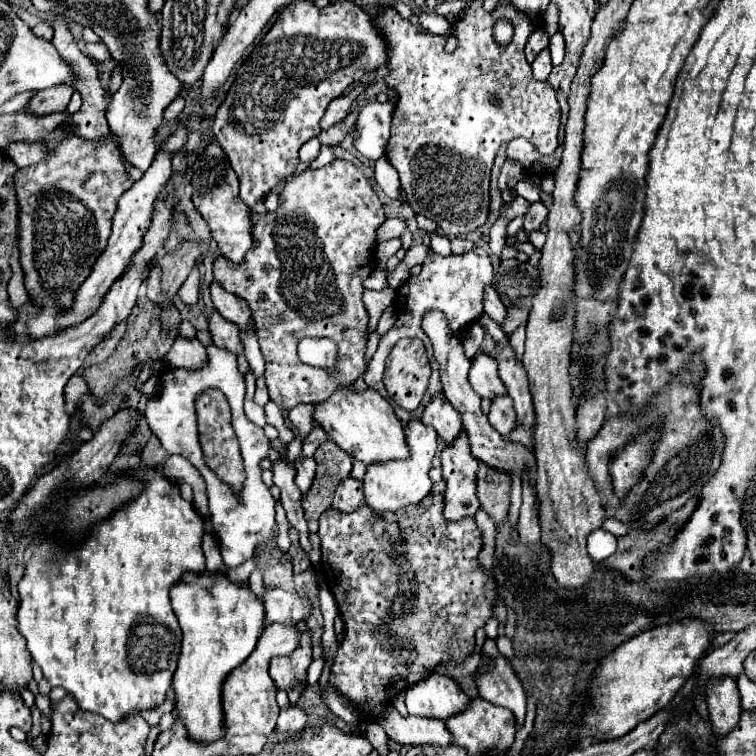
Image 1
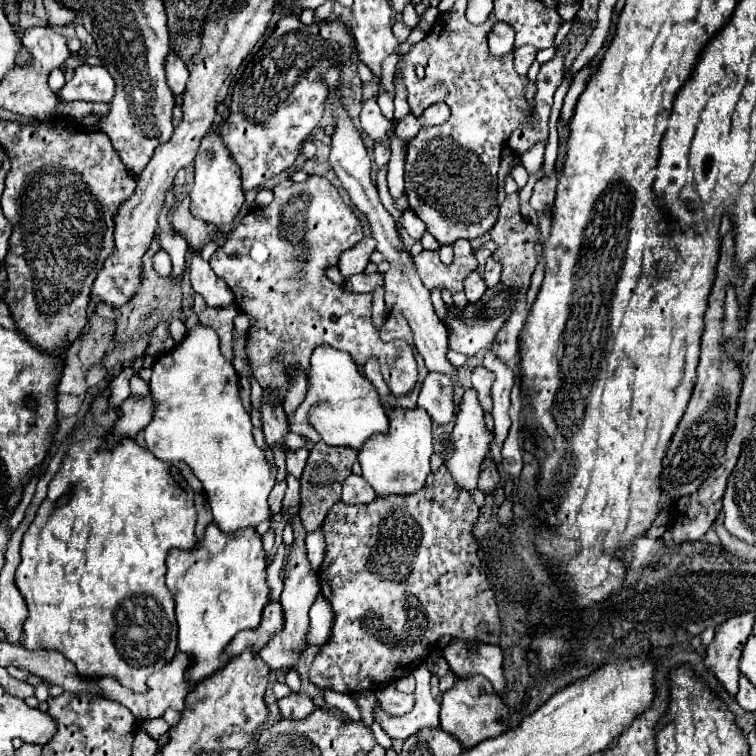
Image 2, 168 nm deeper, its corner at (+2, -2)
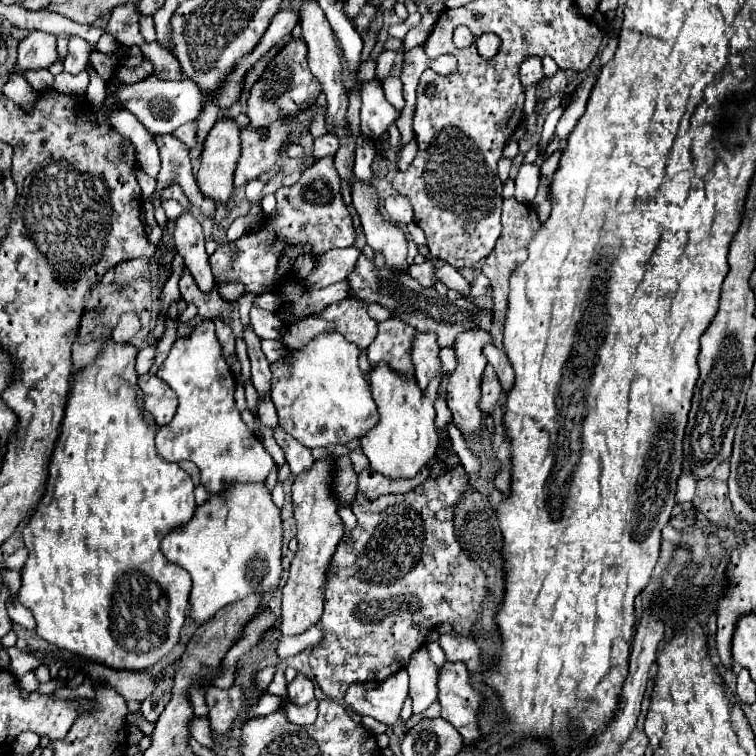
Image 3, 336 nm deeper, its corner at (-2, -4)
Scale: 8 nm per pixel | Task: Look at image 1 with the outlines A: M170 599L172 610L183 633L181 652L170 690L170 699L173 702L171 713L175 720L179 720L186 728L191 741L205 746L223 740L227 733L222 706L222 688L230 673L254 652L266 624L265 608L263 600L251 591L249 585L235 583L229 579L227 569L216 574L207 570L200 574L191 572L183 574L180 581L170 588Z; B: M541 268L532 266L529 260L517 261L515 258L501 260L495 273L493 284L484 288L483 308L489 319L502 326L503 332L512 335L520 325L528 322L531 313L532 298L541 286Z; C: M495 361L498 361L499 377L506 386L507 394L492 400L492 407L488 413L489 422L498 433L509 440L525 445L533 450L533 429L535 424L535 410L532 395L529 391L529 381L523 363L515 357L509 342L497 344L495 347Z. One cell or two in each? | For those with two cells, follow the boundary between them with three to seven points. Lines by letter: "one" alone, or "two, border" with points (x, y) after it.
A: one
B: two, border (491, 285), (496, 289), (497, 295), (506, 308), (506, 319), (501, 325)
C: two, border (507, 393), (517, 415), (517, 423), (508, 434), (509, 436)

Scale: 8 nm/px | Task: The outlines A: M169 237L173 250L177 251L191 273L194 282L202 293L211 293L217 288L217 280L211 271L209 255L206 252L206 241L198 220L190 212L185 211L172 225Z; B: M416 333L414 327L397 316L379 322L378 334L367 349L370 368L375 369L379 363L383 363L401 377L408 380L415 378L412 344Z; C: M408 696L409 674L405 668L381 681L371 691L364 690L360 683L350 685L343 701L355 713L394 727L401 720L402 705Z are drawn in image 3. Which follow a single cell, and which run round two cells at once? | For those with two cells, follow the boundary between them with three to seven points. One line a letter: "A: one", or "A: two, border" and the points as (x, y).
A: one
B: one
C: one

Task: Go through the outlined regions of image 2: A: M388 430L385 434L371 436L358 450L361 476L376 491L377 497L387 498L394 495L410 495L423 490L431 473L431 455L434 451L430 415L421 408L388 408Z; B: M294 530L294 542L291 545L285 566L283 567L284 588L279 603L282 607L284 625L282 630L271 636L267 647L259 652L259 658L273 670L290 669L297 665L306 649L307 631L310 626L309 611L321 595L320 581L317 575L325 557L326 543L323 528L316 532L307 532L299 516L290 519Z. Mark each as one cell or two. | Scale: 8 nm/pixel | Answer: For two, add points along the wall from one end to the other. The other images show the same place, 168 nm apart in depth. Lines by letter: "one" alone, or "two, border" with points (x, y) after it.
A: one
B: two, border (307, 532), (304, 540), (307, 559), (316, 572)

